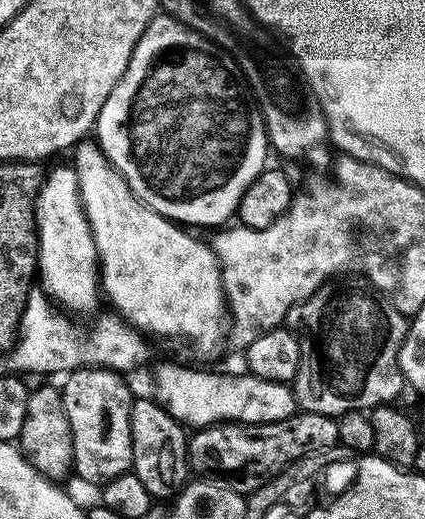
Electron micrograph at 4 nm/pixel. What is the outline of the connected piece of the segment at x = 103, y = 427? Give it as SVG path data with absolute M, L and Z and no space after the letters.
M82 365L76 371L64 376L65 387L60 388L61 400L71 425L73 438L73 471L85 483L104 485L115 477L126 474L133 466L133 442L131 441L131 421L129 420L129 404L131 394L122 376L106 367Z

